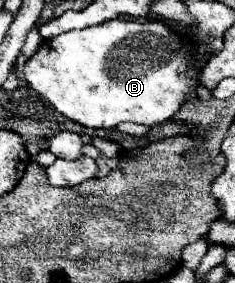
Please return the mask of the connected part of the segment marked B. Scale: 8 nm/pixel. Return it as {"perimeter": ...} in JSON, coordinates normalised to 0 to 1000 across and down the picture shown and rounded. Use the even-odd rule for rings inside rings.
{"perimeter":[[[447,74],[345,110],[285,110],[226,138],[191,138],[157,187],[106,223],[98,272],[132,314],[183,336],[209,371],[268,413],[396,456],[472,456],[498,435],[557,428],[651,449],[719,428],[796,336],[847,300],[847,251],[872,230],[881,180],[753,131],[736,110],[702,110],[685,74],[617,74],[617,110],[583,110],[583,74]]]}

